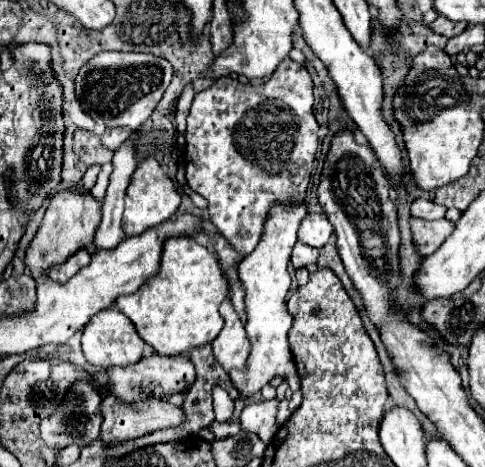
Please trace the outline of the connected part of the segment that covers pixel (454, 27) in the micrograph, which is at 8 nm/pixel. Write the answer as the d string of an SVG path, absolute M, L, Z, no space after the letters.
M438 16L438 18L430 24L432 32L442 34L442 36L446 36L446 38L452 38L452 36L460 34L466 26L468 26L468 24L464 24L464 22L450 22L450 20L444 20L444 16Z

